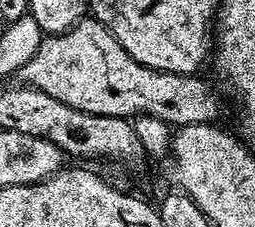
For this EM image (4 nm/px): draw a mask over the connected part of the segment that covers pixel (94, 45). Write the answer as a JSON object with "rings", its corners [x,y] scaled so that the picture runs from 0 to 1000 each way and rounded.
{"rings":[[[361,70],[310,84],[263,141],[165,163],[153,229],[137,229],[122,264],[106,264],[106,282],[75,317],[75,344],[94,374],[176,405],[278,476],[365,498],[373,511],[518,524],[525,511],[588,502],[639,529],[671,564],[706,564],[800,537],[847,542],[851,498],[867,485],[867,449],[851,436],[847,405],[788,348],[788,335],[624,317],[545,282],[506,242],[498,211],[482,211],[482,194],[467,194],[467,176],[435,159],[427,128]]]}

